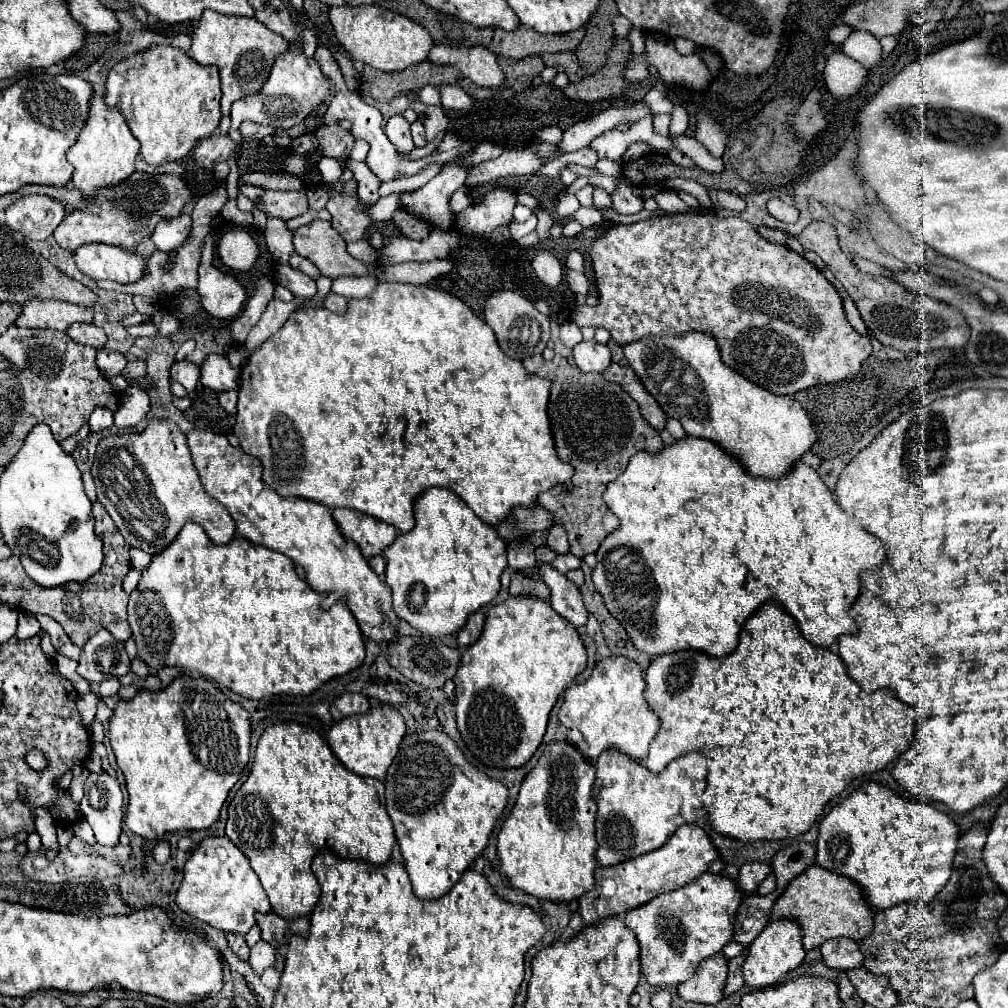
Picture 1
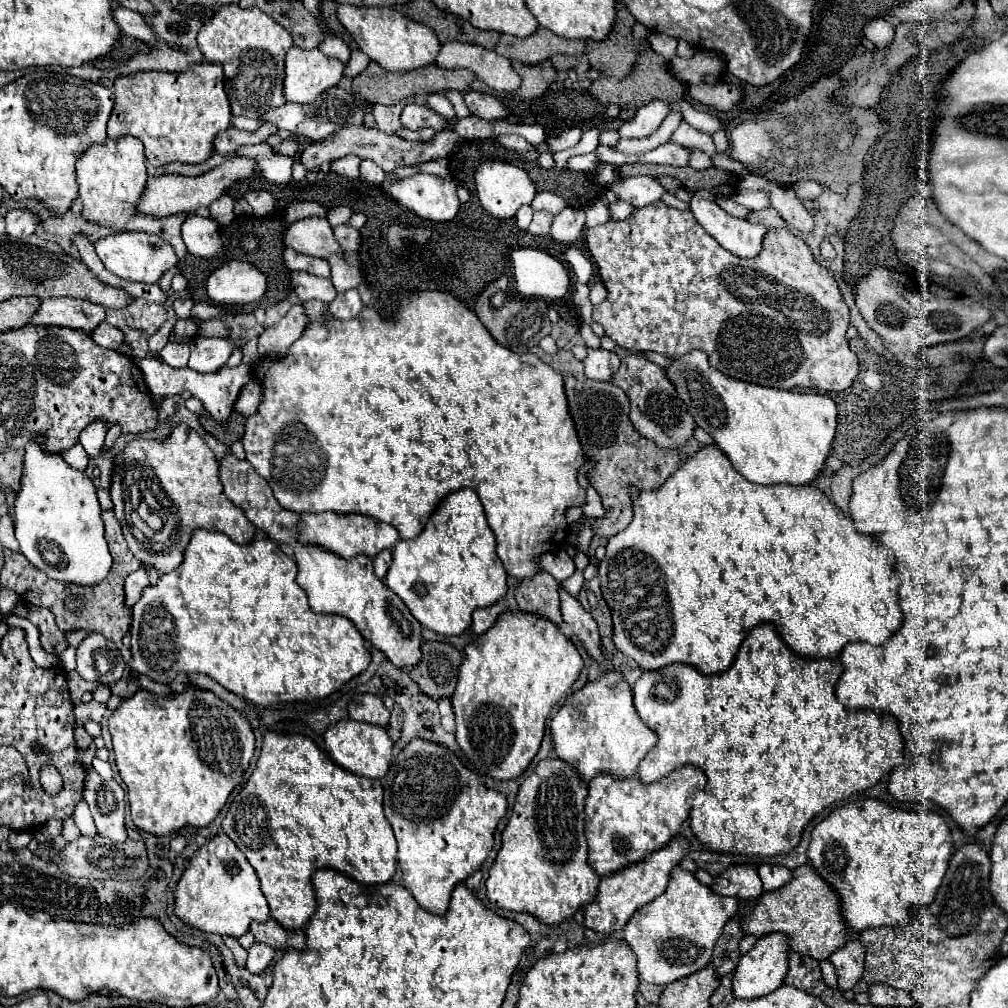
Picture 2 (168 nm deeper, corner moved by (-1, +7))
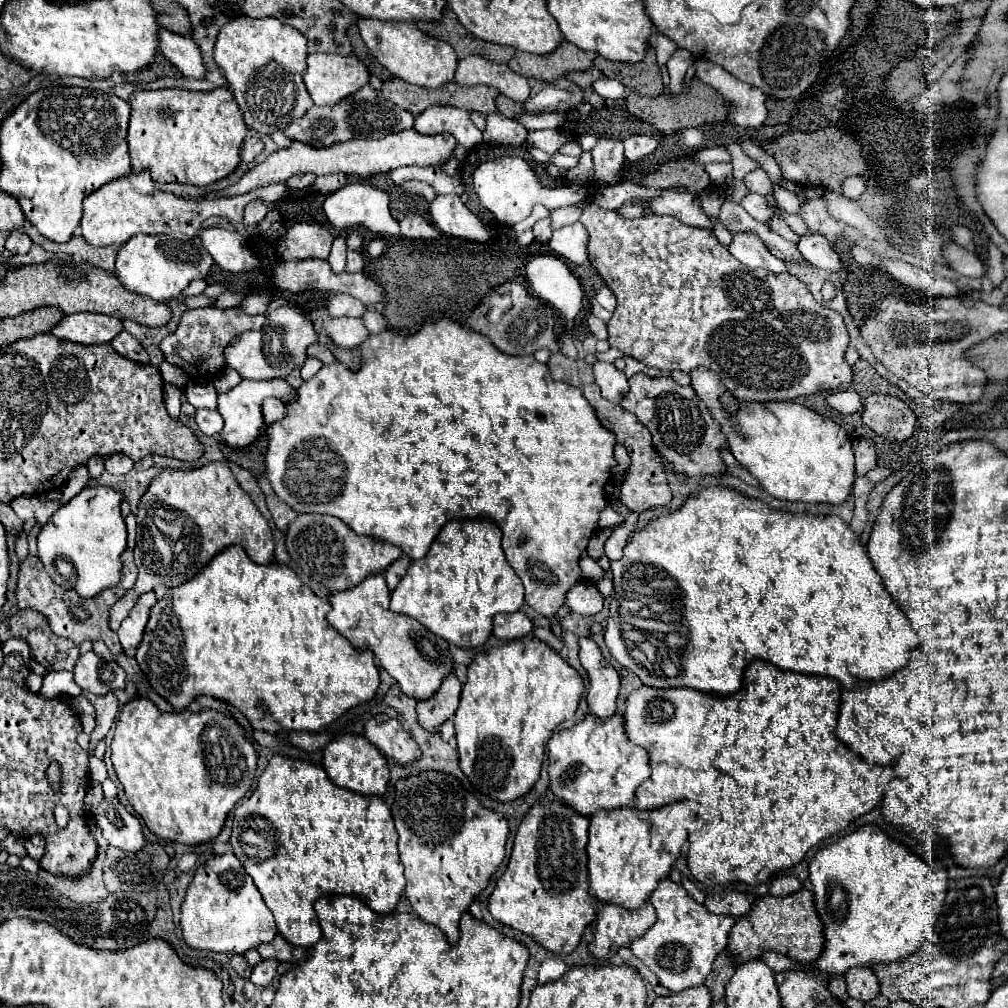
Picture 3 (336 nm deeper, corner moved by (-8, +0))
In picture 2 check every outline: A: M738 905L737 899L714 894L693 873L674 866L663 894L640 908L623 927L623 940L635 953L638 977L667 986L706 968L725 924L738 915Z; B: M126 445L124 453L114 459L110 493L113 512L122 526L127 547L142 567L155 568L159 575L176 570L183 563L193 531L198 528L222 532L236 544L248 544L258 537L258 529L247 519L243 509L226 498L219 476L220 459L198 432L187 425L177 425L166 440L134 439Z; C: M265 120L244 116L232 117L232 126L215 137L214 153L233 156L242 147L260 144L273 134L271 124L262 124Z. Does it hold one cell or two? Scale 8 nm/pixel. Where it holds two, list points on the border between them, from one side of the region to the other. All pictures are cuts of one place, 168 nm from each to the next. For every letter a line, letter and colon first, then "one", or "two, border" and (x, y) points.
A: one
B: one
C: two, border (232, 126), (252, 132), (261, 126)

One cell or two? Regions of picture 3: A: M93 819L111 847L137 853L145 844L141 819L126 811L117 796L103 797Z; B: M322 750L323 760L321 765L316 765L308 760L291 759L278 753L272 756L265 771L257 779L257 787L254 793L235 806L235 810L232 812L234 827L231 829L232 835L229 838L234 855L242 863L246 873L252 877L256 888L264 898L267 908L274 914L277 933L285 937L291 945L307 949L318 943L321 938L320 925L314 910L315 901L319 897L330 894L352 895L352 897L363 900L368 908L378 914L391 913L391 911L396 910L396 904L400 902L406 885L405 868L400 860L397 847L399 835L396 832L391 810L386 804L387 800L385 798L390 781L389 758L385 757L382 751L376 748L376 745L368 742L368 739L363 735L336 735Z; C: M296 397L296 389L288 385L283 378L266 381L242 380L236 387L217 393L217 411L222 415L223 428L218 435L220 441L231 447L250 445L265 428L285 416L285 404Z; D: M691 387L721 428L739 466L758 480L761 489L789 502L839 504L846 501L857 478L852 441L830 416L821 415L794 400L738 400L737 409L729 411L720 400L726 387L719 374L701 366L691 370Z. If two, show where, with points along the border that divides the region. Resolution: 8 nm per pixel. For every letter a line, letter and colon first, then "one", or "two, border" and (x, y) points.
A: one
B: two, border (322, 765), (325, 773), (336, 784), (361, 794), (380, 794), (384, 796)
C: two, border (285, 403), (277, 396), (268, 396), (260, 404), (262, 420), (266, 426)
D: one

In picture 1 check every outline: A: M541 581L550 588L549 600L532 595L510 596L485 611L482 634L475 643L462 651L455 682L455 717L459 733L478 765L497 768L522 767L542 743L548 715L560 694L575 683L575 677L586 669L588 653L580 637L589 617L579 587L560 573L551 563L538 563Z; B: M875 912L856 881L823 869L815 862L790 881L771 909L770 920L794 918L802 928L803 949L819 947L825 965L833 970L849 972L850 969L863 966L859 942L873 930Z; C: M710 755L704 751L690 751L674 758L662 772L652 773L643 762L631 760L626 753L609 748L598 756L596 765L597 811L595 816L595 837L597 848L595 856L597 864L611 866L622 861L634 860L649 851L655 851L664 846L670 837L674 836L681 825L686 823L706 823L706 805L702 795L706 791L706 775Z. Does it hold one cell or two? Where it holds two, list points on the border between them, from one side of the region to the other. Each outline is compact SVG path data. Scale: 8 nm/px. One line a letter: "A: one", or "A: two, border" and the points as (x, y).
A: two, border (549, 600), (549, 604), (555, 611), (580, 629)
B: two, border (859, 941), (847, 936), (837, 936), (827, 939), (820, 947)
C: one

